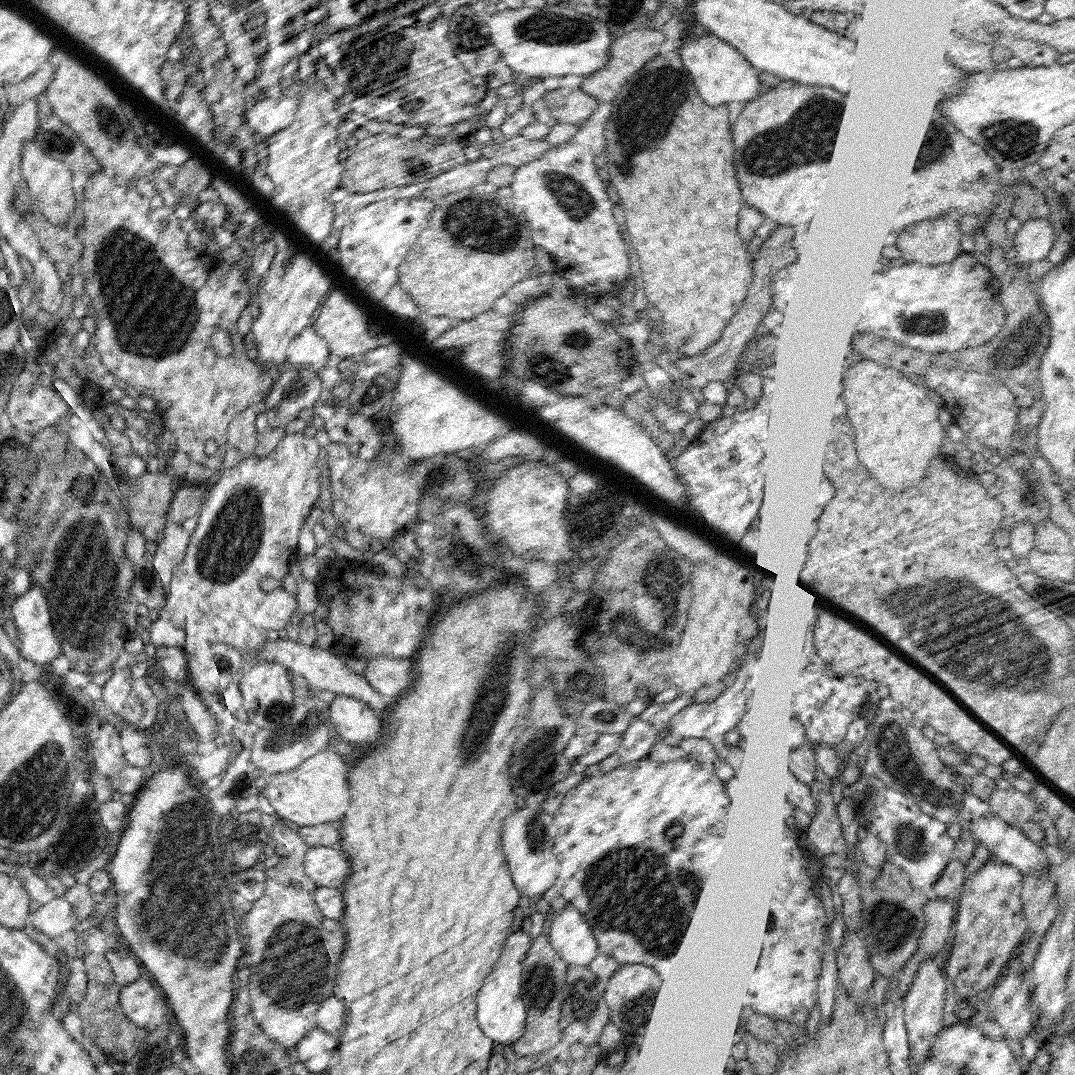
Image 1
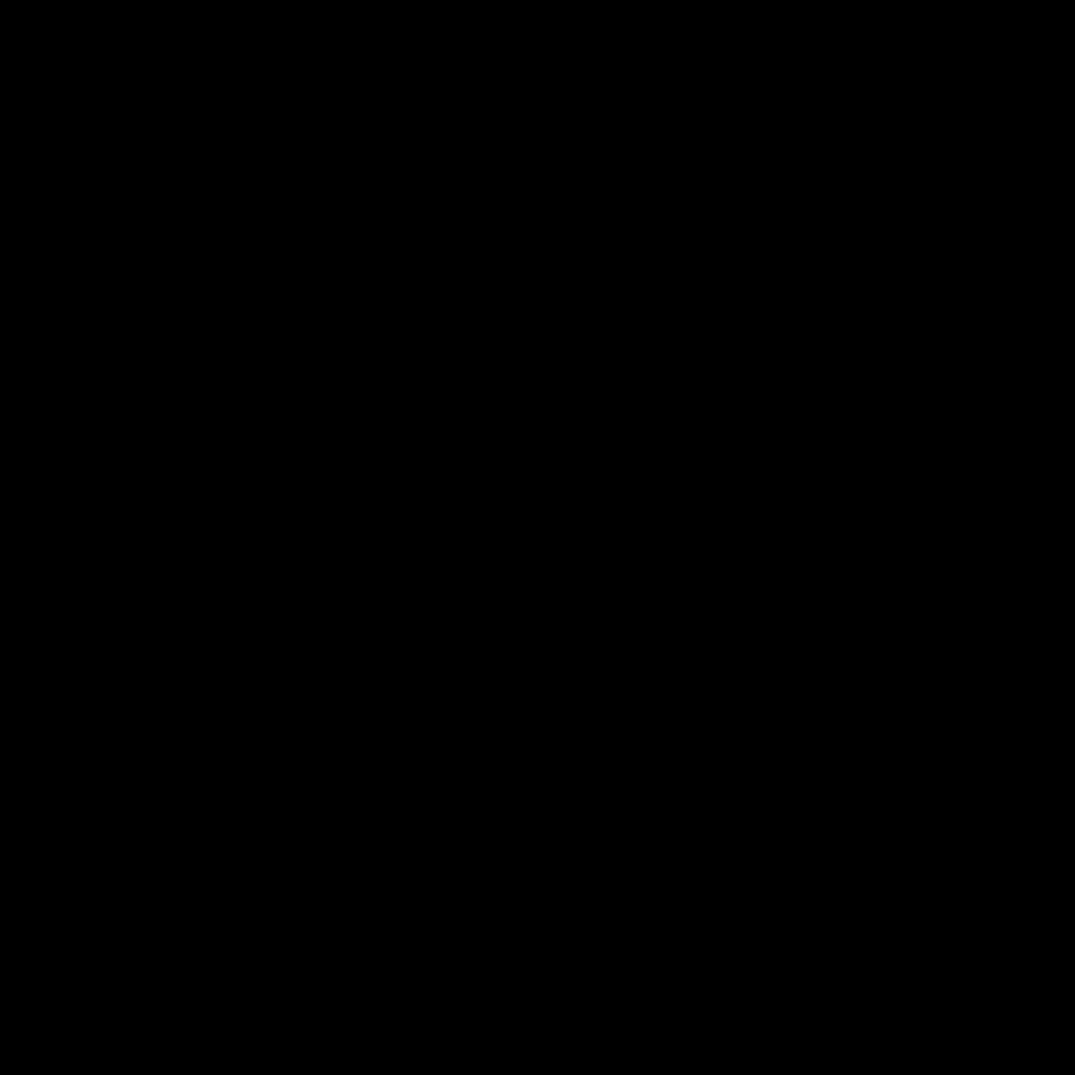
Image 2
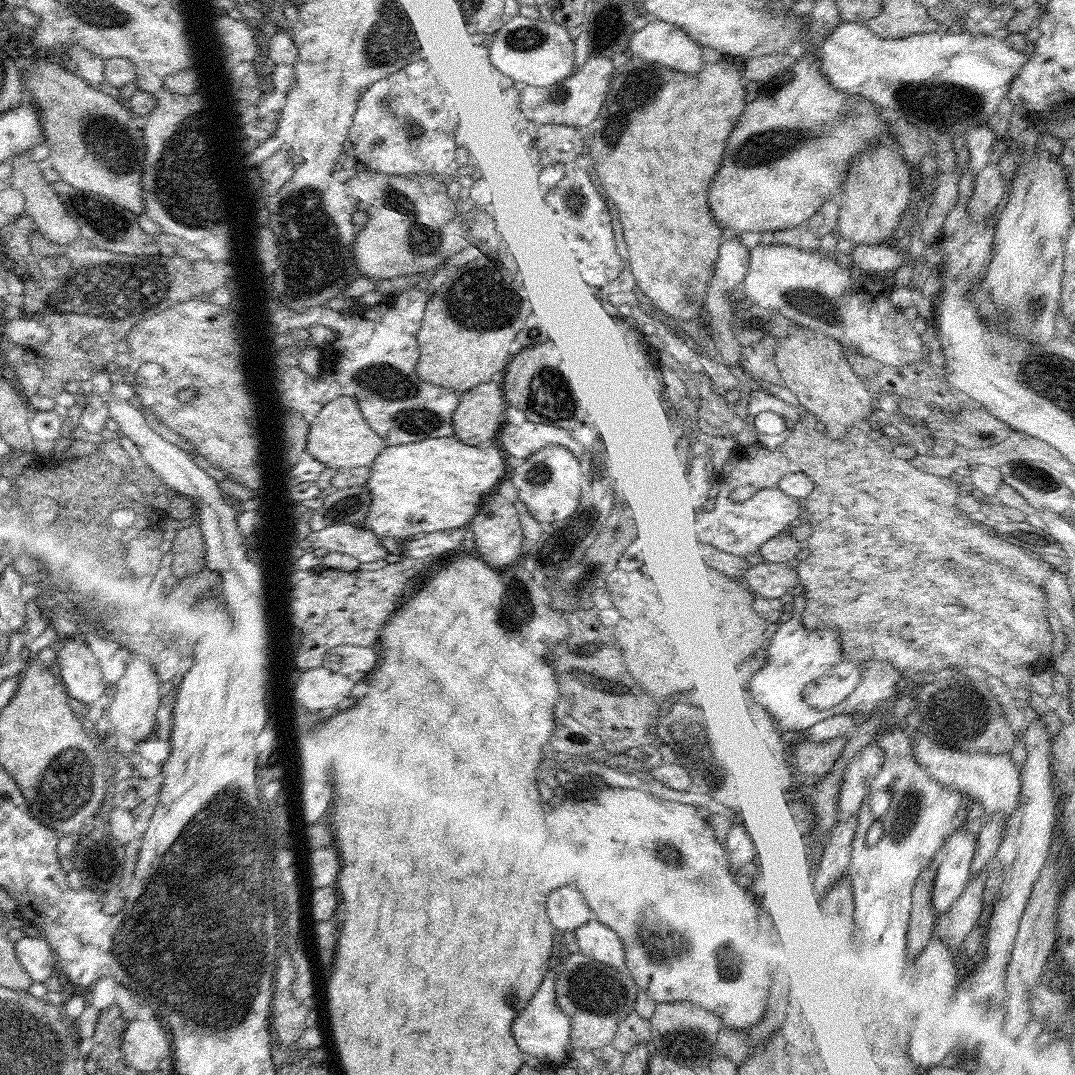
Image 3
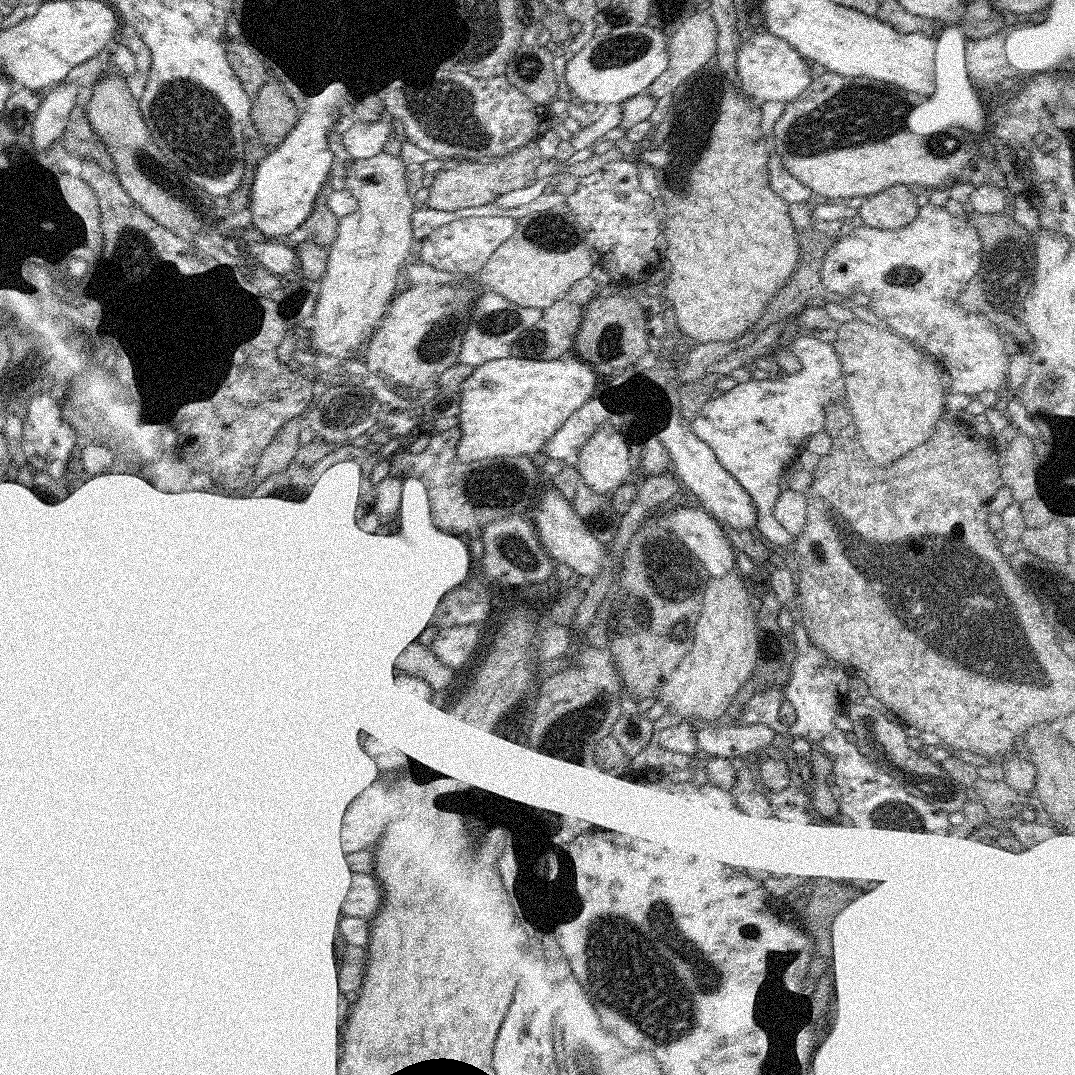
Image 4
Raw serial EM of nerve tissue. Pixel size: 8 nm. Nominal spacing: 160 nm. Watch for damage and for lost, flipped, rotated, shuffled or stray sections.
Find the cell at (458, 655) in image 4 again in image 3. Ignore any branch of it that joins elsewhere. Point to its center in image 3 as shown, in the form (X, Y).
(351, 660)

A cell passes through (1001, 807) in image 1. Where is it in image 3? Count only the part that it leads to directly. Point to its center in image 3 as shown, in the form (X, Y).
(1072, 745)

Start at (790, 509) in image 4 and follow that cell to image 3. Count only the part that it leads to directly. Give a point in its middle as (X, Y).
(780, 549)

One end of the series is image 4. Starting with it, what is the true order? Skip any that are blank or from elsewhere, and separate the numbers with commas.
4, 1, 3

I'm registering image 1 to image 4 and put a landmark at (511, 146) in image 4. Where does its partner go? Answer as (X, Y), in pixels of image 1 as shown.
(446, 108)

